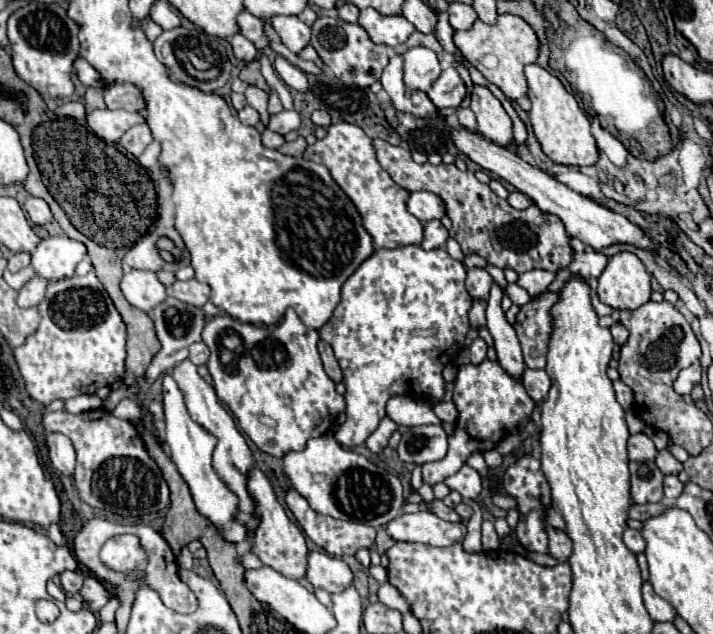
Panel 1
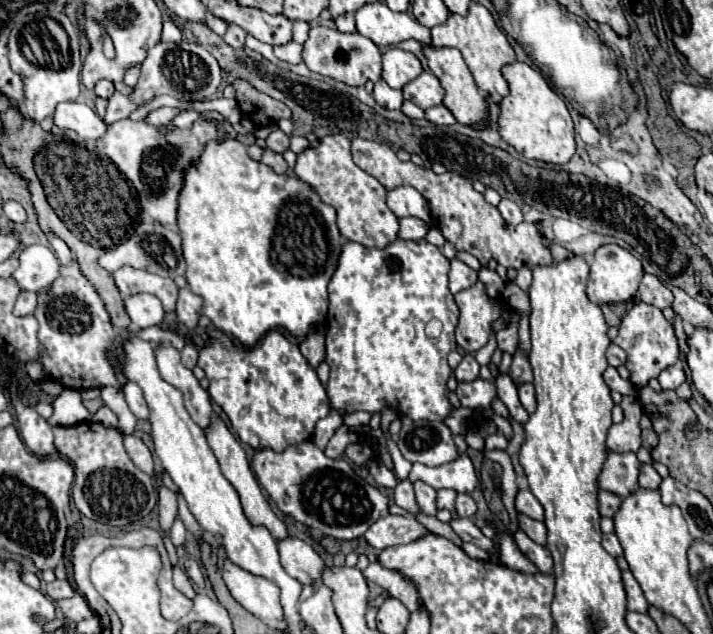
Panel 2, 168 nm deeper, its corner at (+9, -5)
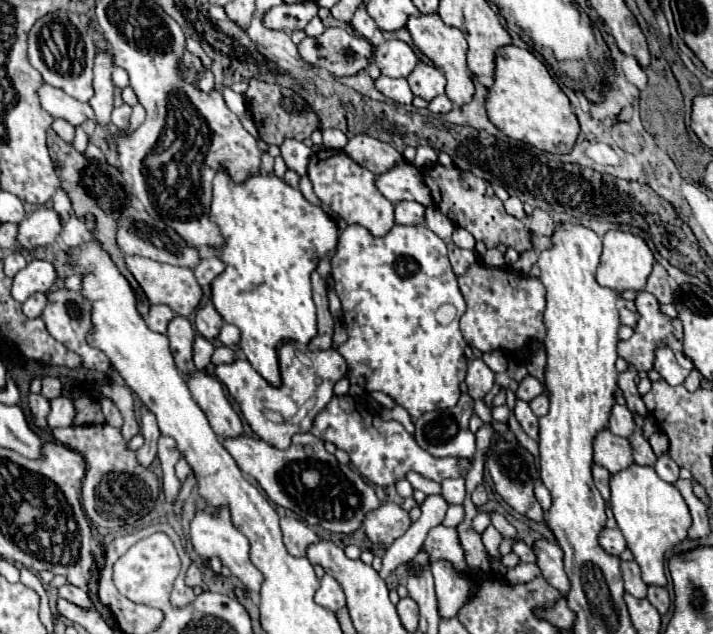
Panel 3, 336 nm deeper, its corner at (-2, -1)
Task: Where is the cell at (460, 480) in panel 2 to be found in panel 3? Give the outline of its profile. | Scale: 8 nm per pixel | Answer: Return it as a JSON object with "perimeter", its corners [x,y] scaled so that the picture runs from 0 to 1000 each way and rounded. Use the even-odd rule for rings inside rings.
{"perimeter":[[[467,623],[453,648],[445,651],[433,677],[445,692],[467,699],[473,708],[487,711],[492,730],[501,743],[520,762],[543,768],[568,756],[574,743],[582,743],[599,756],[619,762],[627,752],[649,752],[661,740],[658,724],[624,721],[613,724],[585,702],[585,696],[571,683],[571,677],[557,664],[540,664],[529,648],[518,648],[509,636],[501,636],[492,623]]]}

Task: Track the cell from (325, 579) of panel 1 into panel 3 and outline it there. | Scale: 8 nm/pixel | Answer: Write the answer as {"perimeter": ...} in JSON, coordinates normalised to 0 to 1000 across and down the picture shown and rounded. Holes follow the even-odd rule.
{"perimeter":[[[394,815],[394,841],[403,869],[414,879],[425,879],[431,863],[447,853],[447,847],[425,822],[411,815]]]}

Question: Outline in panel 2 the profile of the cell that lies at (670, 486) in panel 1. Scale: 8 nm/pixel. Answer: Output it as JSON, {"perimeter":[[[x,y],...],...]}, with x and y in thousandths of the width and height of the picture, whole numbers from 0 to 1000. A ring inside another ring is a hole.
{"perimeter":[[[903,733],[900,743],[898,743],[898,768],[900,771],[909,771],[909,774],[923,774],[926,762],[928,762],[928,752],[920,746],[920,740],[914,733]]]}

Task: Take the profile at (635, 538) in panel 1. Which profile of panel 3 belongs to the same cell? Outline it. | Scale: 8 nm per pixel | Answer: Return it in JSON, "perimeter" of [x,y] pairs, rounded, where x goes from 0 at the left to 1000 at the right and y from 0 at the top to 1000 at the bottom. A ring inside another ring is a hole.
{"perimeter":[[[846,831],[840,841],[840,860],[846,863],[849,872],[863,875],[863,879],[868,879],[879,863],[874,841],[868,834],[851,834],[851,831]]]}

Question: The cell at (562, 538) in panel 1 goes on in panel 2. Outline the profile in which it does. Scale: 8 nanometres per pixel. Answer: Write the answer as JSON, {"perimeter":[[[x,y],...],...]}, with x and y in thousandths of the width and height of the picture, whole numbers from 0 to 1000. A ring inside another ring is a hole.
{"perimeter":[[[727,812],[727,825],[729,825],[729,834],[746,850],[746,853],[752,853],[755,860],[769,860],[769,847],[766,847],[766,831],[763,831],[763,825],[757,825],[757,822],[749,822],[749,819],[743,819],[743,815],[735,815],[735,812]]]}

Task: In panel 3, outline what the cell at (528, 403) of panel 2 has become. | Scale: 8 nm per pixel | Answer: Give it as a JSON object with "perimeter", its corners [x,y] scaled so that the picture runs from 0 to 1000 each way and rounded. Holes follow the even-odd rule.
{"perimeter":[[[756,623],[756,626],[750,626],[750,629],[742,636],[742,642],[748,645],[748,651],[750,651],[753,658],[762,658],[762,655],[770,648],[770,629],[767,629],[764,623]]]}

